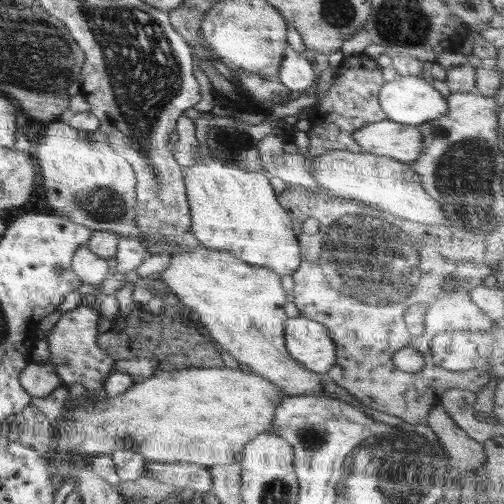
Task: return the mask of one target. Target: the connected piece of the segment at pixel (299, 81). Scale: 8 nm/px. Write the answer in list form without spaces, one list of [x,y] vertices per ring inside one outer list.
[[[289,47],[279,70],[279,82],[290,91],[305,93],[317,80],[317,72],[310,54],[300,54]]]

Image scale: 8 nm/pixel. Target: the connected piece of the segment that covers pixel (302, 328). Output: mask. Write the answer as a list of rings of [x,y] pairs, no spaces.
[[[305,316],[284,323],[286,350],[308,370],[325,373],[336,362],[336,348],[328,328]]]

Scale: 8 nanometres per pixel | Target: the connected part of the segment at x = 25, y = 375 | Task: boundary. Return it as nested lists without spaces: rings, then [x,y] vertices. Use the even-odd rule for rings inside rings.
[[[51,360],[43,364],[30,361],[20,373],[19,383],[30,395],[44,398],[60,393],[62,379]]]

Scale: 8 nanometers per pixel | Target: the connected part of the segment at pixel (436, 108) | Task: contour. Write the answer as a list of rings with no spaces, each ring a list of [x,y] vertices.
[[[397,76],[392,82],[386,82],[379,93],[379,104],[388,119],[407,125],[418,126],[448,113],[448,104],[443,96],[420,76]]]

